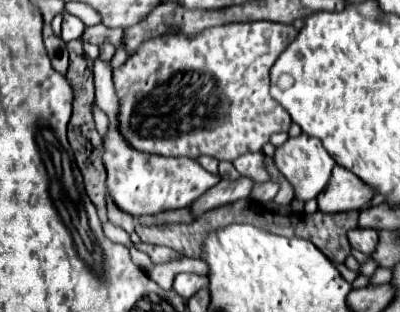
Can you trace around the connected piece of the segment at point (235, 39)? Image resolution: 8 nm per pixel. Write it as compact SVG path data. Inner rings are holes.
M273 21L225 23L201 31L195 37L169 33L139 45L129 59L113 71L113 83L119 97L119 131L129 147L145 155L191 157L211 155L233 161L243 153L261 151L273 133L289 131L291 117L269 95L269 69L283 47L295 39L293 25Z

